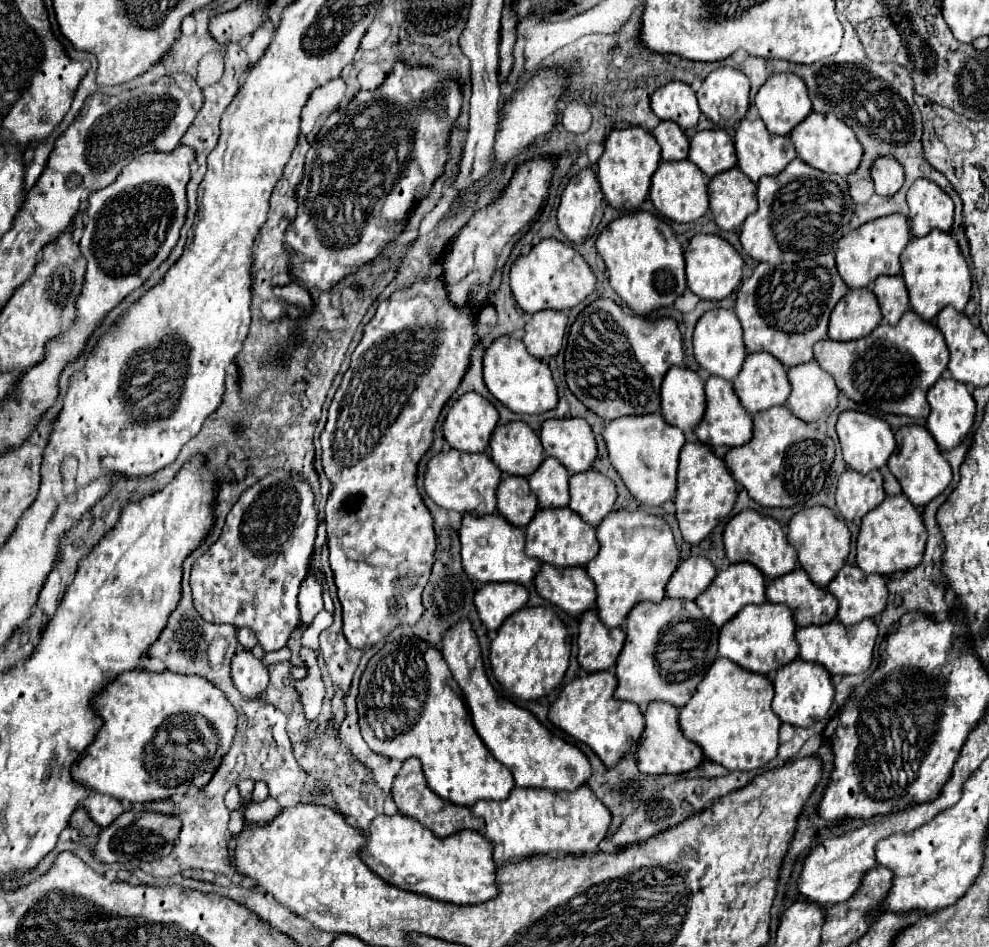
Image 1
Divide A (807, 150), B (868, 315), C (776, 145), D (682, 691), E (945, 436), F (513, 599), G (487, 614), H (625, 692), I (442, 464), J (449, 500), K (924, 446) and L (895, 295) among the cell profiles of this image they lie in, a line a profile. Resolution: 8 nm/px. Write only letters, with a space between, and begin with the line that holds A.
A
B
C
D H
E
F G
I J
K
L

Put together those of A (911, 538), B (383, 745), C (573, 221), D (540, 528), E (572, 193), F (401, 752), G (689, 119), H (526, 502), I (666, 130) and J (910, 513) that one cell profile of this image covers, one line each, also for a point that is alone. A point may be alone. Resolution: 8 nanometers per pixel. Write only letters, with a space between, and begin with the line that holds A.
A J
B F
C E
D
G
H
I

